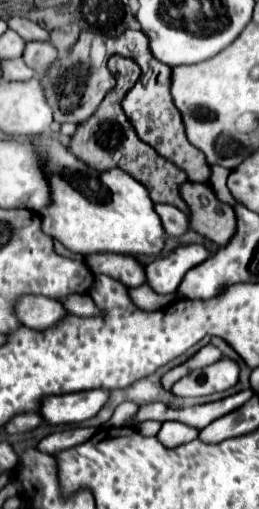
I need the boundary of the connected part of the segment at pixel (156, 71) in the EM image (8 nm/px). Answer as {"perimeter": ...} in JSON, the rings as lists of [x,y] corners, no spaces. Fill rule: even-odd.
{"perimeter":[[[136,36],[136,48],[128,48],[128,40],[112,40],[112,44],[116,44],[116,54],[126,56],[126,58],[132,58],[142,68],[140,80],[136,82],[136,86],[128,92],[128,96],[122,102],[122,108],[126,112],[128,120],[132,122],[132,126],[136,128],[140,140],[144,140],[160,156],[172,160],[178,168],[182,168],[188,174],[188,180],[192,180],[192,182],[208,182],[210,180],[210,174],[212,174],[210,164],[206,162],[204,152],[198,150],[198,148],[194,148],[188,142],[182,116],[180,116],[178,108],[172,102],[172,94],[170,94],[172,68],[168,64],[162,64],[160,60],[156,60],[152,56],[152,52],[148,52],[148,56],[144,56],[144,48],[150,48],[148,36]],[[122,42],[124,42],[124,48],[122,48],[122,54],[120,54],[118,44],[122,44]]]}

